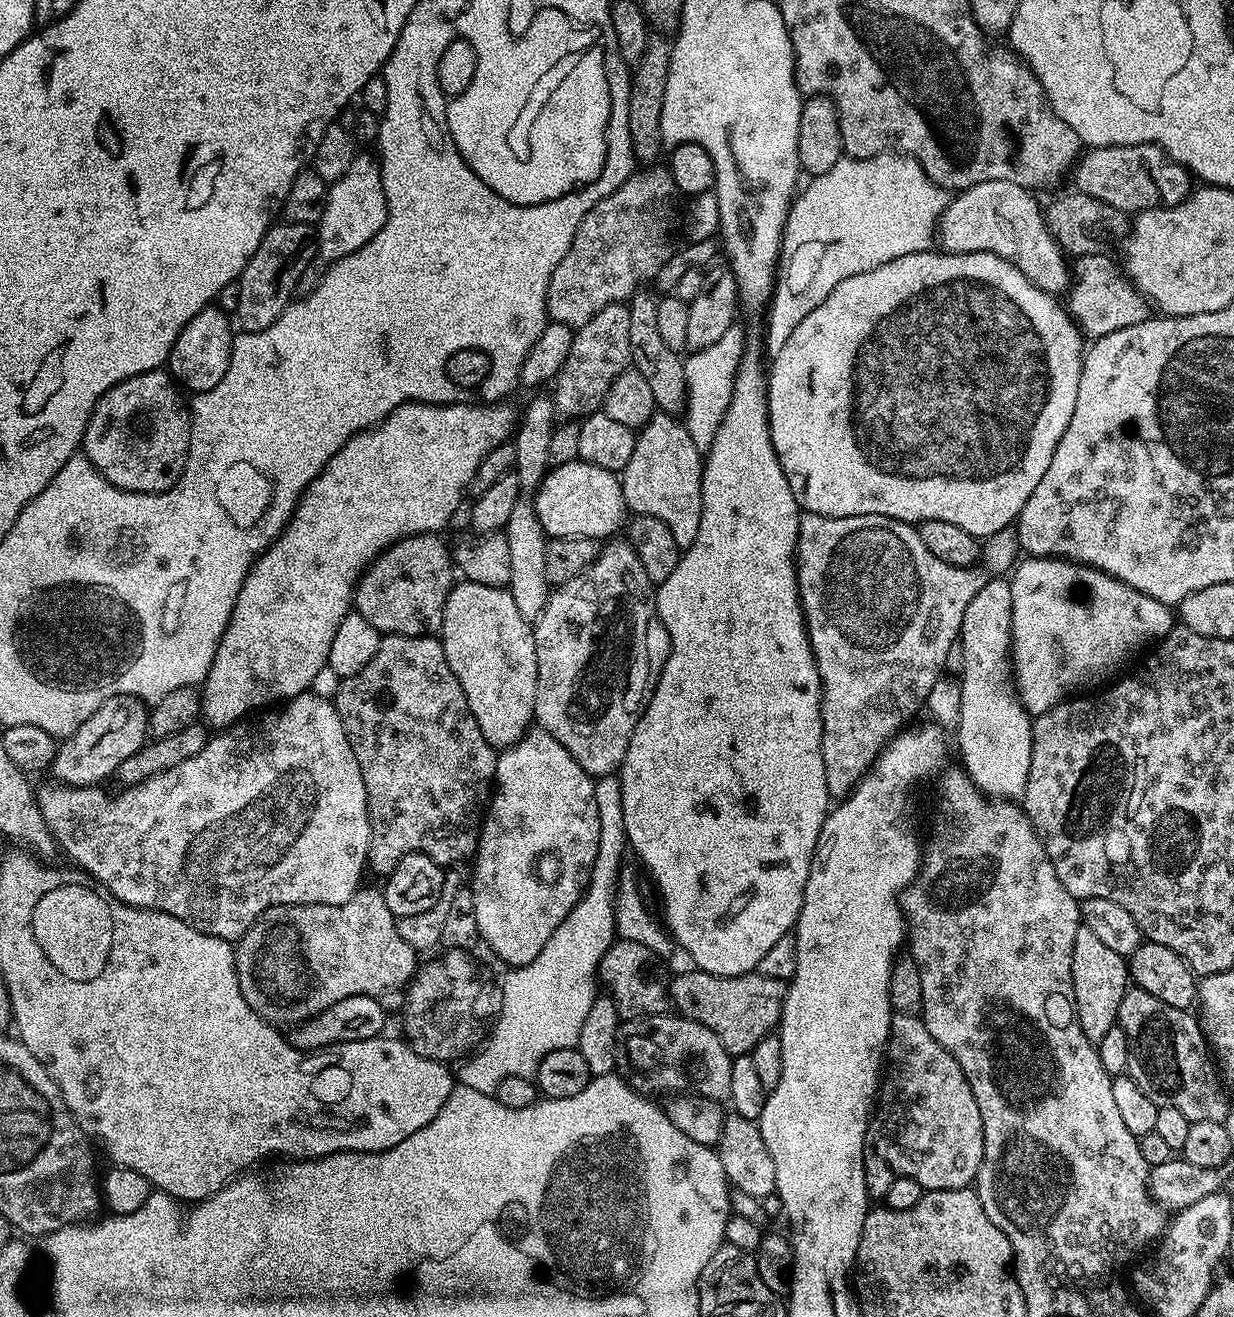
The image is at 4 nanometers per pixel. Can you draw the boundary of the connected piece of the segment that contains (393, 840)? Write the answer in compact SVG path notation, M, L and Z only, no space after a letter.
M381 635L378 650L358 674L350 674L341 679L334 697L338 714L342 718L342 726L346 730L346 738L350 738L350 746L354 750L354 758L358 758L358 766L362 770L362 782L366 782L366 798L368 799L368 817L370 818L370 846L368 847L368 868L376 871L380 878L386 878L406 858L406 854L421 852L441 866L456 866L467 858L475 857L476 847L480 841L480 825L484 822L486 805L494 788L496 778L497 749L482 734L470 706L466 702L466 694L454 678L454 670L446 662L444 641L435 635L430 636L393 636Z

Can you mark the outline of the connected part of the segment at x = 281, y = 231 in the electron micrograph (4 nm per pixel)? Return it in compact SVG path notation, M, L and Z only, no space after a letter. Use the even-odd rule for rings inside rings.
M273 223L258 250L254 250L254 258L246 262L244 273L240 275L239 301L234 313L240 319L239 327L245 332L266 330L293 303L292 291L300 284L304 271L318 256L316 247L316 229L310 224Z

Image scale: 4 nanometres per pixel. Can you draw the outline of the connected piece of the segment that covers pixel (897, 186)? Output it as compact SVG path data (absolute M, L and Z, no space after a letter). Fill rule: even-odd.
M881 154L865 160L841 158L838 162L834 162L834 166L830 170L826 170L826 174L811 177L807 182L809 183L808 189L805 192L803 189L793 199L792 208L788 211L788 217L784 223L784 241L780 247L776 285L772 287L772 297L766 304L766 311L768 310L768 348L769 353L772 354L782 350L782 346L786 346L786 338L790 338L790 334L794 334L794 326L798 326L798 322L802 322L802 318L806 318L806 314L810 314L810 310L818 310L818 306L822 306L822 302L826 302L826 298L832 293L834 286L838 286L838 282L846 282L846 278L854 278L854 274L866 274L866 270L874 270L886 262L894 262L894 258L902 258L906 254L914 254L915 252L929 251L933 247L934 237L938 232L940 215L948 209L950 199L949 193L945 189L939 188L925 174L922 166L913 156L903 154Z

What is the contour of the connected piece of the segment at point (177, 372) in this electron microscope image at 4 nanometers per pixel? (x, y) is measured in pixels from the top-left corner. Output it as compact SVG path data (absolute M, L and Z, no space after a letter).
M209 306L203 308L198 314L194 314L194 318L186 322L182 334L178 334L168 355L166 368L173 380L183 385L185 389L189 388L189 393L210 391L222 381L231 360L234 339L231 323L233 324L233 321L229 313L221 311L216 306Z

